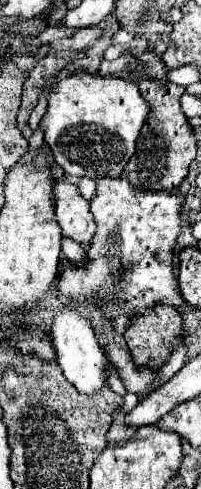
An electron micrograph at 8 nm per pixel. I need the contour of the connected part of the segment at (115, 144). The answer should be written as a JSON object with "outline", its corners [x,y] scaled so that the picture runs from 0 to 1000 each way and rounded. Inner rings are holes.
{"outline":[[[383,145],[284,172],[234,196],[234,229],[204,241],[224,290],[274,331],[323,356],[502,364],[602,360],[622,335],[672,311],[672,290],[741,217],[721,213],[672,168],[592,155],[493,155]]]}

